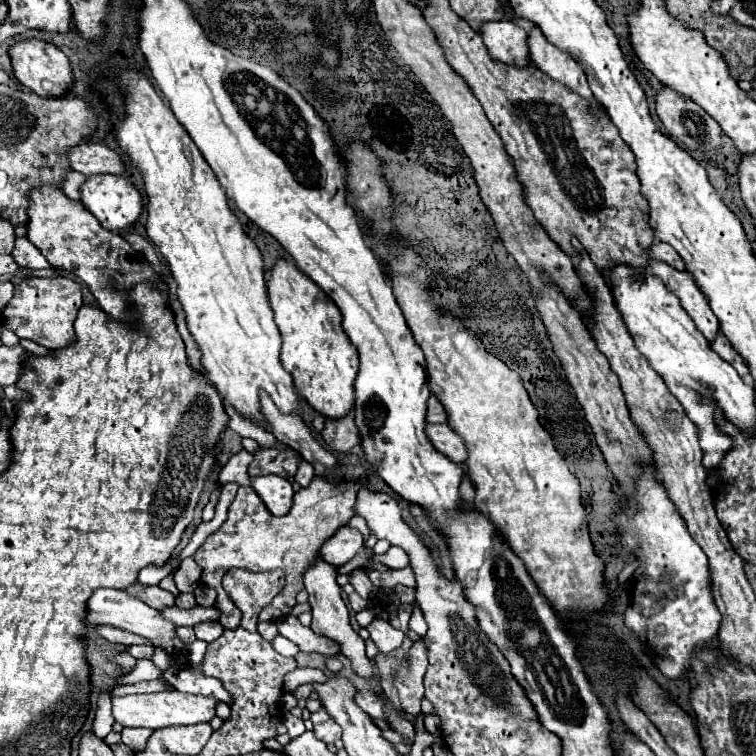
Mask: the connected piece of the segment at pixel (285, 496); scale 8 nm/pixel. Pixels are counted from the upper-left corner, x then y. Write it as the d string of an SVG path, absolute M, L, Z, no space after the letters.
M256 476L252 478L252 488L262 498L266 508L274 516L284 516L292 508L292 484L280 476Z

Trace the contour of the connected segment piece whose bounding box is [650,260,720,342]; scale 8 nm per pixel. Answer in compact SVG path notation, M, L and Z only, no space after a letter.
M660 260L650 262L650 272L654 272L654 276L662 276L662 282L666 284L666 288L670 288L670 292L678 296L682 308L694 320L696 328L706 336L706 340L712 342L720 328L718 318L714 316L702 290L698 290L694 276L690 276L688 272L680 272Z

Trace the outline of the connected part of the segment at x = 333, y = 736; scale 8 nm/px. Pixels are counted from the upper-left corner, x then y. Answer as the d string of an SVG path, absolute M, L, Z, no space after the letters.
M330 718L328 722L314 726L314 736L326 744L332 744L342 736L342 728L338 728L338 724Z

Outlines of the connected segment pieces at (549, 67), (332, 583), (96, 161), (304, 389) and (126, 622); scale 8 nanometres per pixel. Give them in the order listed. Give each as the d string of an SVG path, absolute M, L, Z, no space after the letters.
M536 26L530 36L528 36L528 46L530 46L530 58L532 64L536 68L540 68L542 72L546 72L550 78L570 86L576 94L580 94L582 98L590 100L592 104L596 102L588 82L586 82L586 74L582 70L582 66L568 54L562 52L560 48L556 48L554 44L550 44L544 34L540 32L540 28Z
M318 558L314 564L310 564L310 568L306 570L304 574L304 584L306 584L306 590L310 594L310 604L312 604L312 630L314 634L322 634L322 636L328 636L330 640L338 642L340 644L340 654L346 656L350 660L350 666L352 670L366 678L370 684L372 684L372 690L378 692L378 696L382 696L382 688L376 688L376 676L374 676L374 668L372 668L372 662L370 658L366 656L364 652L364 640L352 630L350 622L348 622L348 608L342 600L342 590L340 586L336 584L336 568L332 564L326 564L322 558Z
M82 142L68 152L70 166L76 172L82 172L84 176L92 174L124 174L128 166L124 160L106 144L94 144L94 142Z
M278 260L272 268L272 276L268 280L268 298L274 310L274 322L282 336L280 362L292 374L296 392L322 416L326 418L342 418L354 408L354 380L358 372L358 350L344 334L340 326L340 310L338 306L312 282L304 272L296 268L292 260Z
M100 588L92 594L92 598L88 600L88 624L90 626L114 626L126 632L132 632L136 636L146 638L152 646L168 652L168 654L178 654L184 646L184 642L178 638L176 634L176 626L166 622L166 618L162 618L162 614L158 610L152 610L148 604L144 604L142 600L138 600L136 596L126 594L124 590L110 590L110 588Z

